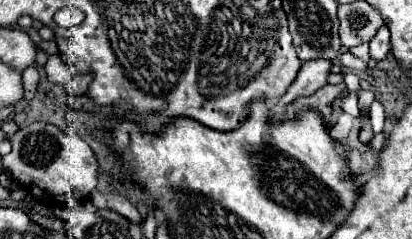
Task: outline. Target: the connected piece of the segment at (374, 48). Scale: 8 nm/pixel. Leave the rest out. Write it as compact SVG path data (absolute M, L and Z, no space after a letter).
M381 26L377 30L377 34L371 38L369 54L371 54L371 58L377 58L377 60L381 60L389 54L389 30L387 30L387 26Z

